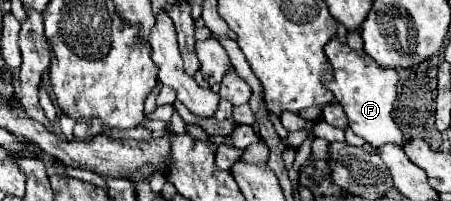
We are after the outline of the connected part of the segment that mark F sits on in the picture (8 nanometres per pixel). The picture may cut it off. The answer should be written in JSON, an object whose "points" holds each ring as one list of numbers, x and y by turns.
{"points":[[332,39,326,45,326,55,334,69,330,91,344,107,350,129,374,149,380,149,386,143,394,143,398,147,408,145,408,139,402,135,400,127,392,119,394,101,398,97,398,73,394,69,378,69,378,65,374,65,374,61,364,51,352,51,348,45,340,45,338,39]]}

